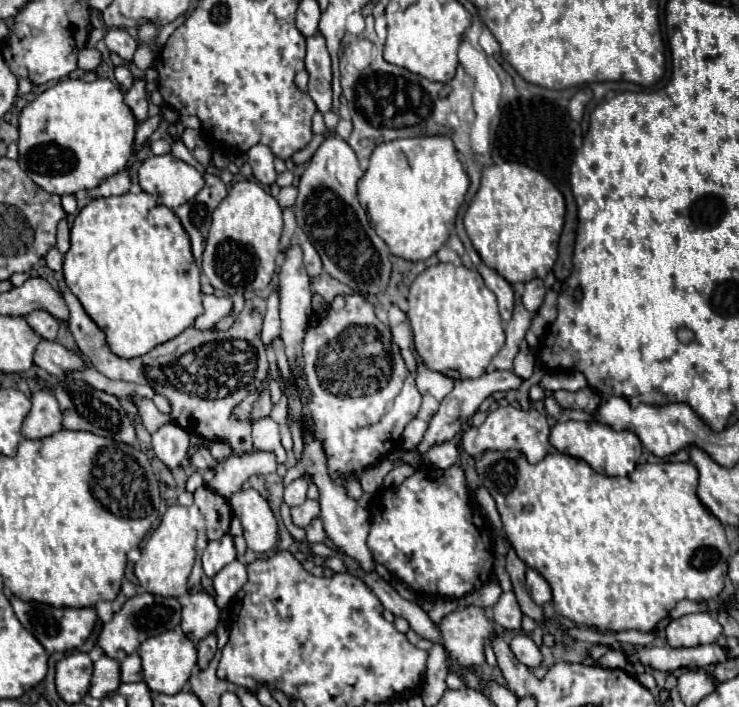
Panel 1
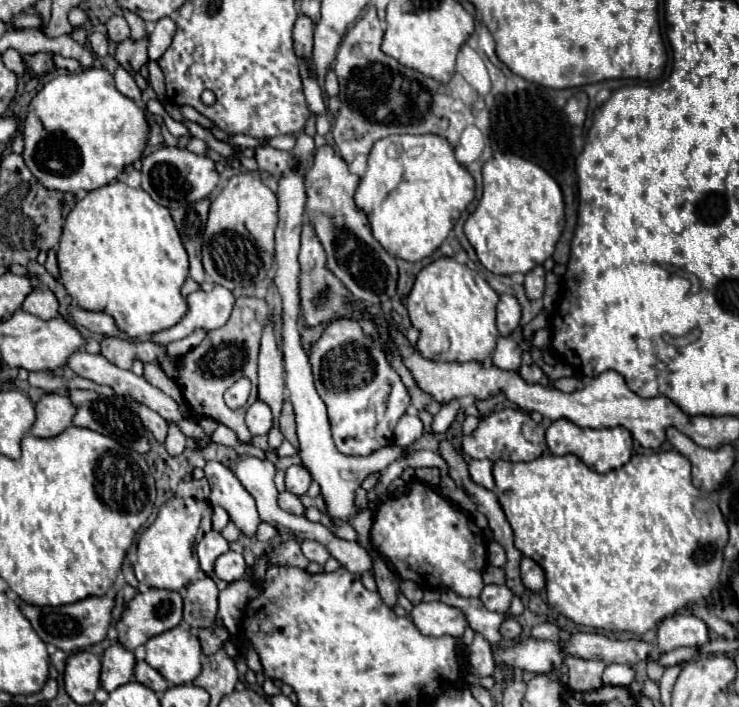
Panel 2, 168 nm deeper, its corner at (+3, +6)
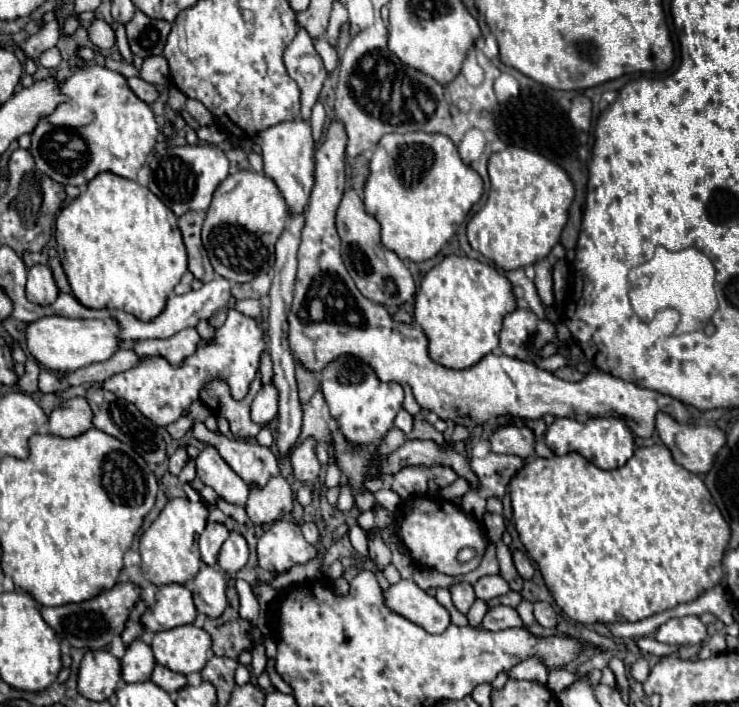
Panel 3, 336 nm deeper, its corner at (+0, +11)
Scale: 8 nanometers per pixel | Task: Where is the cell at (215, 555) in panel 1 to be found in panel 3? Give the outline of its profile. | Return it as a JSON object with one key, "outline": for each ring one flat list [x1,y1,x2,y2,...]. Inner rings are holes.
{"outline":[[208,522,204,532,198,538,198,546,200,546,200,554,202,554,202,562,208,566,216,566,216,556,224,544,224,540,228,538,228,530,224,524,212,524]]}

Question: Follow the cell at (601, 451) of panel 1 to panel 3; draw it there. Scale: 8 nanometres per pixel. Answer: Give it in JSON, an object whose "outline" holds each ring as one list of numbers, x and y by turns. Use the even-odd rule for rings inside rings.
{"outline":[[556,418,546,430,546,444,558,456,578,452,602,470,614,470,628,462,634,452,634,434,622,418,594,418,588,422,576,422,570,418]]}

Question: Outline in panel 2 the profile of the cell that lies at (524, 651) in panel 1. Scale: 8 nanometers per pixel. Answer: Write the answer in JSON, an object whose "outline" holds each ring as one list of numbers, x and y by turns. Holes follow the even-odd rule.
{"outline":[[507,617,507,619,501,623,499,631,501,631,501,637,503,637,505,641,515,641,515,639,519,639,519,635,521,635,521,625,519,625,513,617]]}

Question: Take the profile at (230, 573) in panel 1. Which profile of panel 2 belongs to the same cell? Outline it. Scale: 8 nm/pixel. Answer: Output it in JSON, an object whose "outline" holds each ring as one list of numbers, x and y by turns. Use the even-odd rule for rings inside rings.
{"outline":[[227,551,223,553,217,563,215,563,215,575,227,583,239,581,239,579,247,579,251,575,245,559,241,553,237,551]]}

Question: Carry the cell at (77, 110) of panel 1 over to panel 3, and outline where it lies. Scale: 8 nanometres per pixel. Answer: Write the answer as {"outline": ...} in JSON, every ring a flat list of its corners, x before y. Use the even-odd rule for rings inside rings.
{"outline":[[84,66,76,70,70,78,66,78,60,84,60,92,68,98,66,102,58,104,58,108,38,122,38,126,32,132,32,146,30,154,34,156,36,168,42,170,46,176,60,184,72,184,72,186,84,186,88,184,96,174,100,172,112,172,116,176,134,180,136,172,144,164,146,156,156,144,156,138,160,134,158,122,154,112,146,102,142,102,126,84,126,78,108,66]]}

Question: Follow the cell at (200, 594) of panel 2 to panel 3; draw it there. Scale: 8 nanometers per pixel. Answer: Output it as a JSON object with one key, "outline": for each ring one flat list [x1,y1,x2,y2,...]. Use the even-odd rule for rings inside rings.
{"outline":[[202,564,200,572,194,578,192,590,194,606,198,614,208,618,220,618,226,608,226,578,222,572]]}

